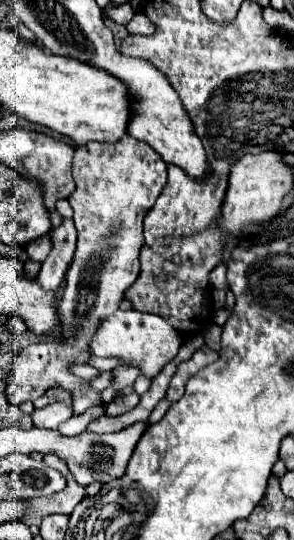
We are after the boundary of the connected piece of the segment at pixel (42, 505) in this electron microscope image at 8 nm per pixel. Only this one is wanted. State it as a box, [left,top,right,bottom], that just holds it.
[23,455,86,519]

